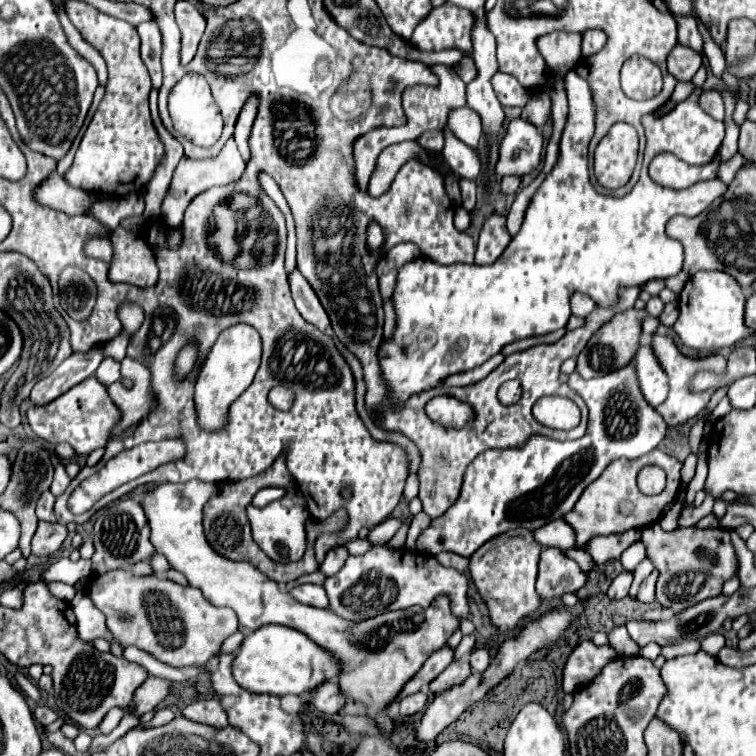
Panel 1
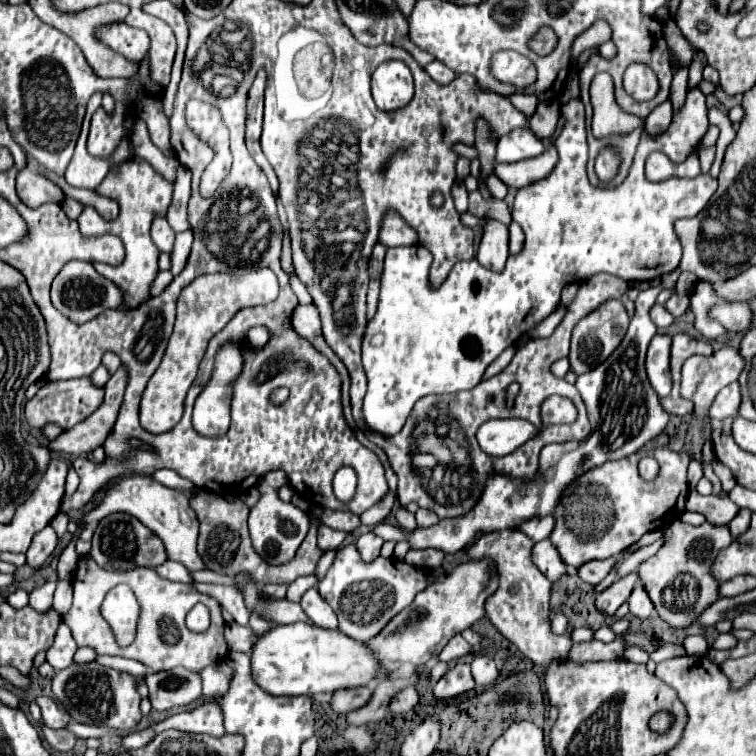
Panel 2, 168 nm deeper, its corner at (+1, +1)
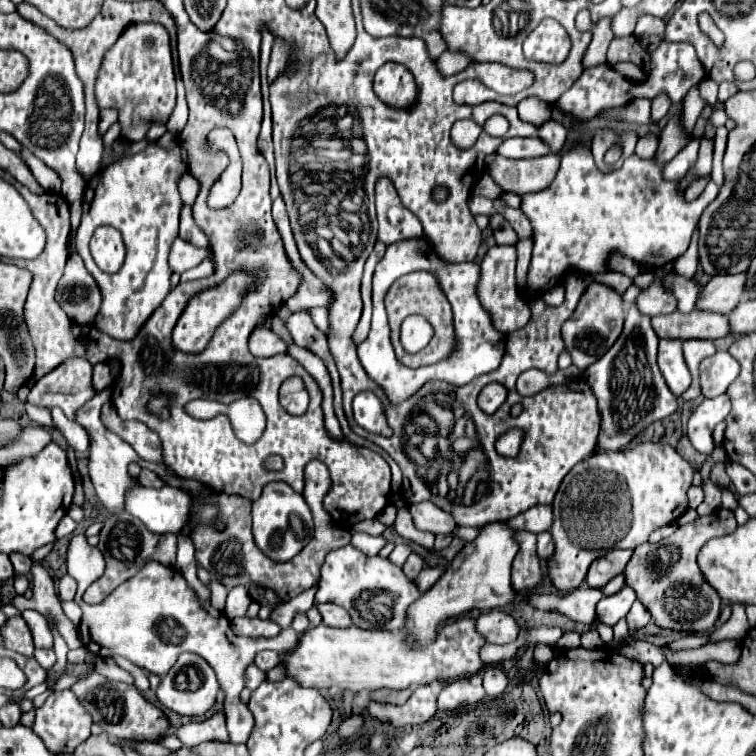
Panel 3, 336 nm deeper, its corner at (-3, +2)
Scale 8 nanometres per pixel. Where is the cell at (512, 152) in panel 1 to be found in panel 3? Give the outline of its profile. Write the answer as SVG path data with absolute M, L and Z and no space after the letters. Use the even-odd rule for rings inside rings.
M510 137L502 141L498 153L508 159L528 159L550 153L550 147L540 137Z

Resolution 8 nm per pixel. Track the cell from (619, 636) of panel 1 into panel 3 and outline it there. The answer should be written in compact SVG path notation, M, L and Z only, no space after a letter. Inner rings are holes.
M592 629L592 631L582 633L582 647L586 647L586 649L602 649L604 643L602 643L600 635Z

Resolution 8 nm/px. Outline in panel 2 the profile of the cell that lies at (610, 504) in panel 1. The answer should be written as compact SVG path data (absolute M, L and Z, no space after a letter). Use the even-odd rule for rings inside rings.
M656 448L650 452L638 450L638 454L614 462L604 462L602 466L582 474L582 478L576 478L572 486L566 486L566 494L558 504L558 510L554 510L556 526L550 534L550 540L560 552L562 562L566 562L566 566L578 568L590 560L614 556L638 542L646 532L652 532L658 526L664 528L668 522L678 518L684 512L688 498L688 464L690 458L686 452L672 452L668 448ZM648 454L654 456L660 464L658 476L650 482L640 478L636 472L638 460ZM594 486L604 488L608 498L602 498L602 490L594 490Z

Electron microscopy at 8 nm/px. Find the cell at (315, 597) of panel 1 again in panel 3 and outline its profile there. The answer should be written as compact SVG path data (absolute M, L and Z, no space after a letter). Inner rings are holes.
M318 603L316 609L320 611L322 621L324 621L328 627L350 627L350 625L352 625L350 615L348 615L342 607L338 607L338 605L334 605L334 603Z

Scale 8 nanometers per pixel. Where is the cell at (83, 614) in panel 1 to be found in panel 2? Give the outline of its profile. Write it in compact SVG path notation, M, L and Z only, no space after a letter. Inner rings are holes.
M61 620L58 632L54 636L54 644L48 648L48 662L54 666L54 670L64 670L72 664L72 656L76 652L76 642L72 638L70 628Z

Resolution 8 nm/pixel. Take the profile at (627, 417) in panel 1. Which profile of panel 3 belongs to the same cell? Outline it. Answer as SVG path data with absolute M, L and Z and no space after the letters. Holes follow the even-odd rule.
M632 303L618 341L602 359L586 369L586 381L598 399L598 411L602 417L596 451L624 449L648 425L666 419L676 411L676 397L666 389L664 377L656 365L656 349L658 335L654 333L650 319L638 311L636 303Z

